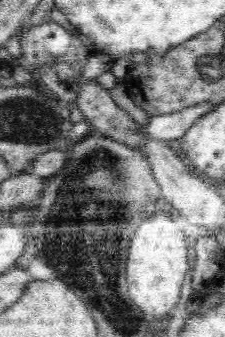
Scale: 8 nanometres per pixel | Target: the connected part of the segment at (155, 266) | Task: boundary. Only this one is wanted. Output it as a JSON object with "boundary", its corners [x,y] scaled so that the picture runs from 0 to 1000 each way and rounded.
{"boundary":[[[711,617],[676,644],[658,644],[604,677],[569,730],[556,786],[569,875],[587,899],[667,947],[716,944],[756,917],[782,911],[818,840],[818,816],[836,810],[836,745],[827,703],[773,662],[738,620]]]}

